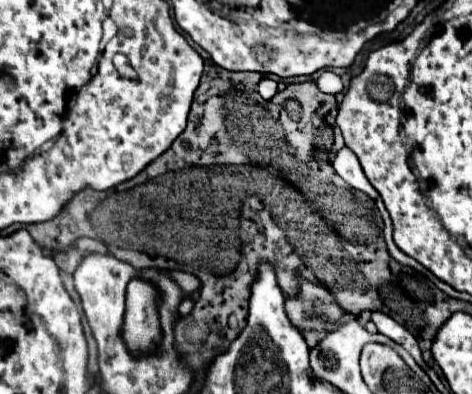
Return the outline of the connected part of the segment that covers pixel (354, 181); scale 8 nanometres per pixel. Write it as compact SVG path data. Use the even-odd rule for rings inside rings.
M342 148L336 158L334 158L334 170L338 172L338 176L342 180L346 180L352 188L368 194L372 200L378 200L378 192L374 190L374 186L368 182L368 178L362 174L362 166L358 166L358 158L354 158L354 154L350 154L350 150Z

